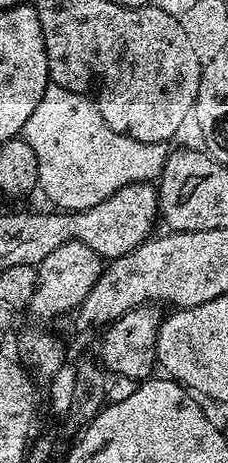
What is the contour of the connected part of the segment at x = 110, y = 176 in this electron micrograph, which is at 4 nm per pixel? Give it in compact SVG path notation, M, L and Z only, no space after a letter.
M50 84L38 100L30 120L26 120L22 137L38 156L40 186L60 210L85 210L102 204L118 188L131 182L152 182L160 173L170 153L167 142L139 142L122 132L114 132L92 99Z

